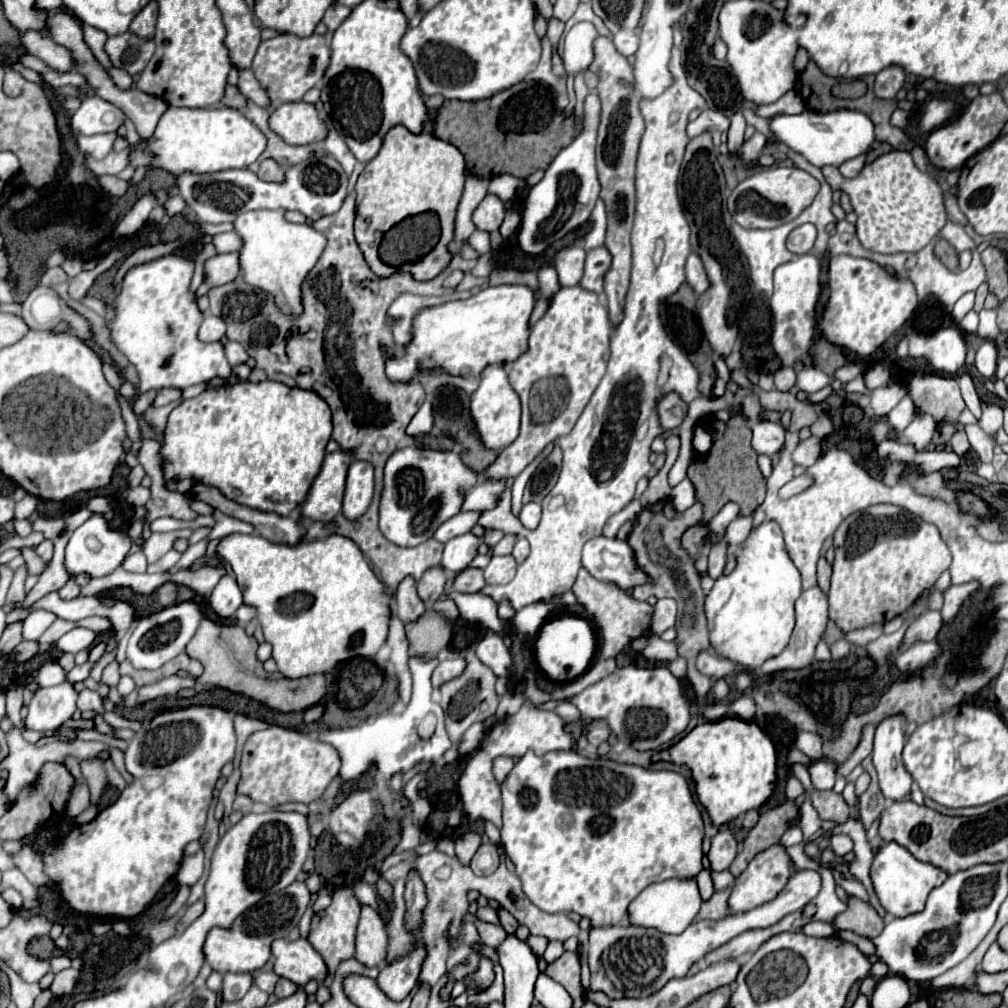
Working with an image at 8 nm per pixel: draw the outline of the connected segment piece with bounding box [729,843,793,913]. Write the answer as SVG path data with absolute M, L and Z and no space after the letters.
M777 843L775 847L761 851L759 855L755 855L751 859L747 869L735 879L735 887L733 887L731 897L729 897L729 909L733 913L751 911L751 909L767 903L767 901L775 899L775 895L779 895L779 891L783 891L783 887L787 885L787 879L791 877L791 873L793 873L793 863L791 863L791 857L787 855L783 845Z

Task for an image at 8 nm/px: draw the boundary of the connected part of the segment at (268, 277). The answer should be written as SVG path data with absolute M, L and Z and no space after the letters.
M261 209L247 211L235 219L235 231L243 237L243 247L239 249L241 257L241 275L253 287L259 287L273 295L275 305L285 315L299 317L303 313L303 297L301 285L309 271L319 261L323 247L327 245L327 237L321 231L315 231L307 223L289 223L283 217L283 209Z

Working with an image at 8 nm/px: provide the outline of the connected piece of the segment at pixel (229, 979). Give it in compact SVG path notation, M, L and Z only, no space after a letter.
M227 973L223 977L223 1001L239 1001L251 989L253 977L249 973Z

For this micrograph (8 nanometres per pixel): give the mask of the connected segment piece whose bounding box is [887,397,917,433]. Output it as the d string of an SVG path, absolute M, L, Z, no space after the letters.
M903 397L901 403L887 415L887 419L889 419L889 425L891 425L897 433L901 433L901 431L913 421L915 413L917 413L917 411L915 411L913 401L911 401L909 397Z

